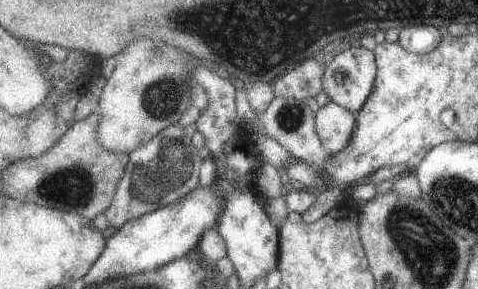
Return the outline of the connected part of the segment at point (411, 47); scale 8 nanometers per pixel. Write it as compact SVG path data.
M431 25L407 27L400 31L401 36L398 42L408 51L426 55L439 48L443 40L443 32Z

